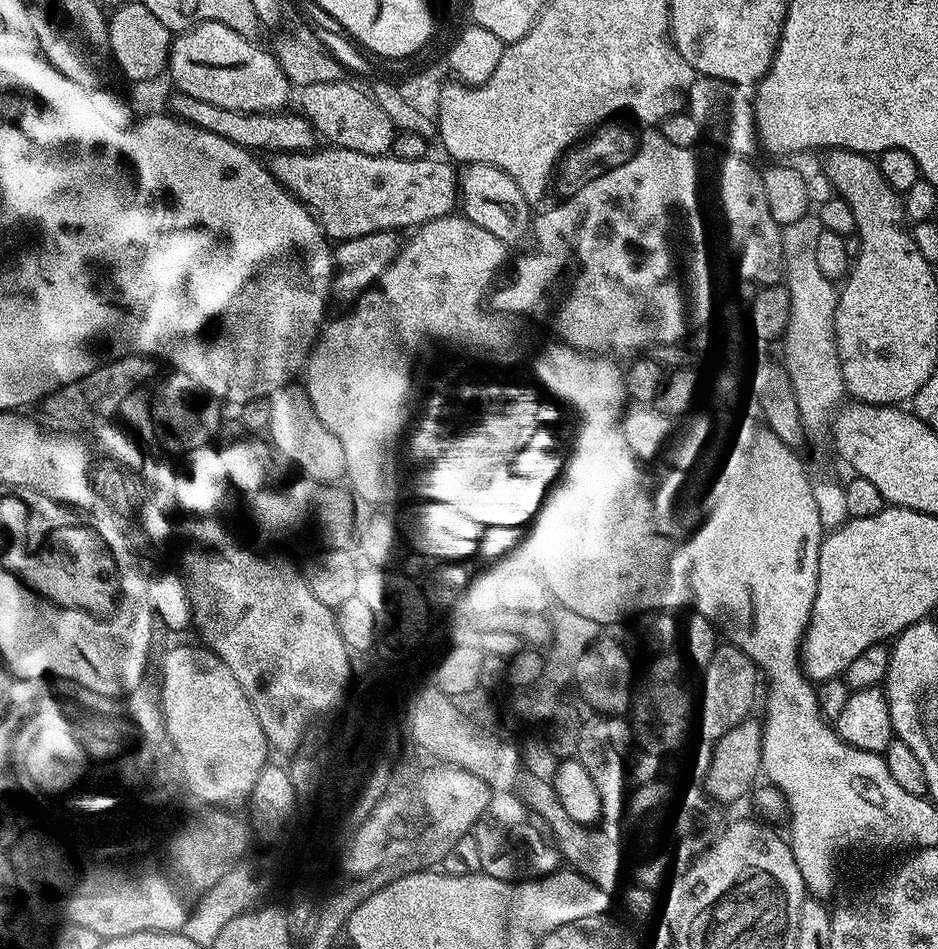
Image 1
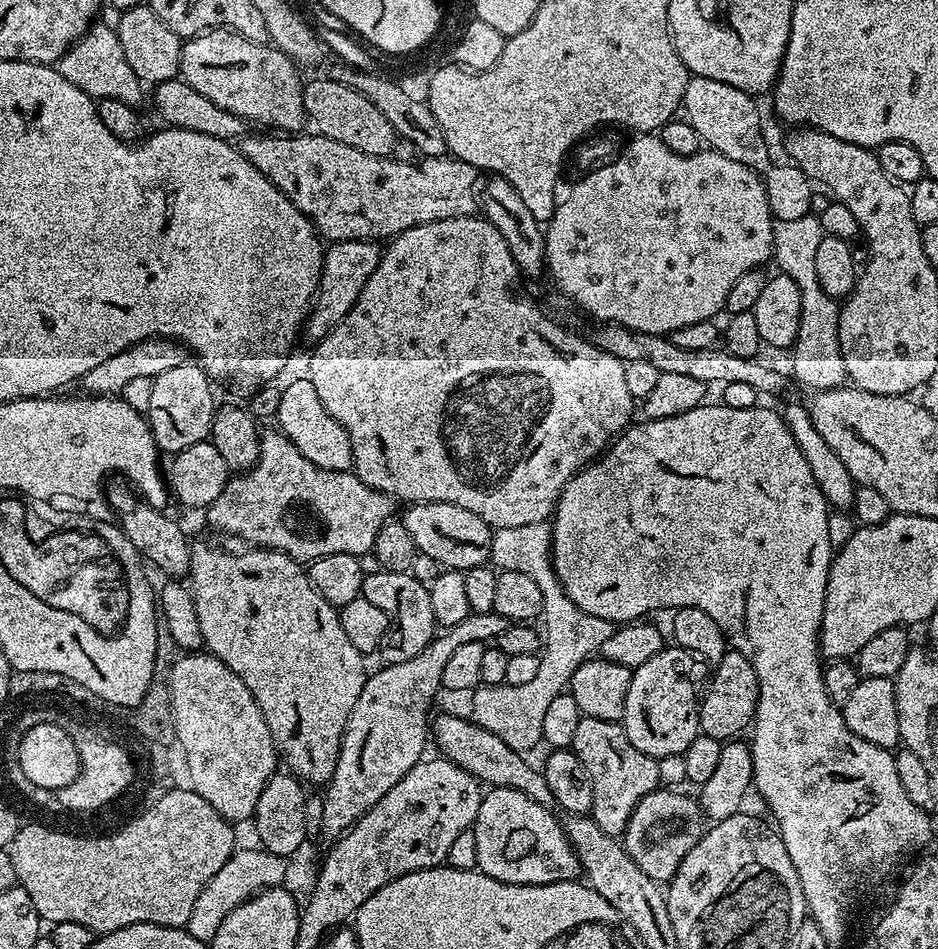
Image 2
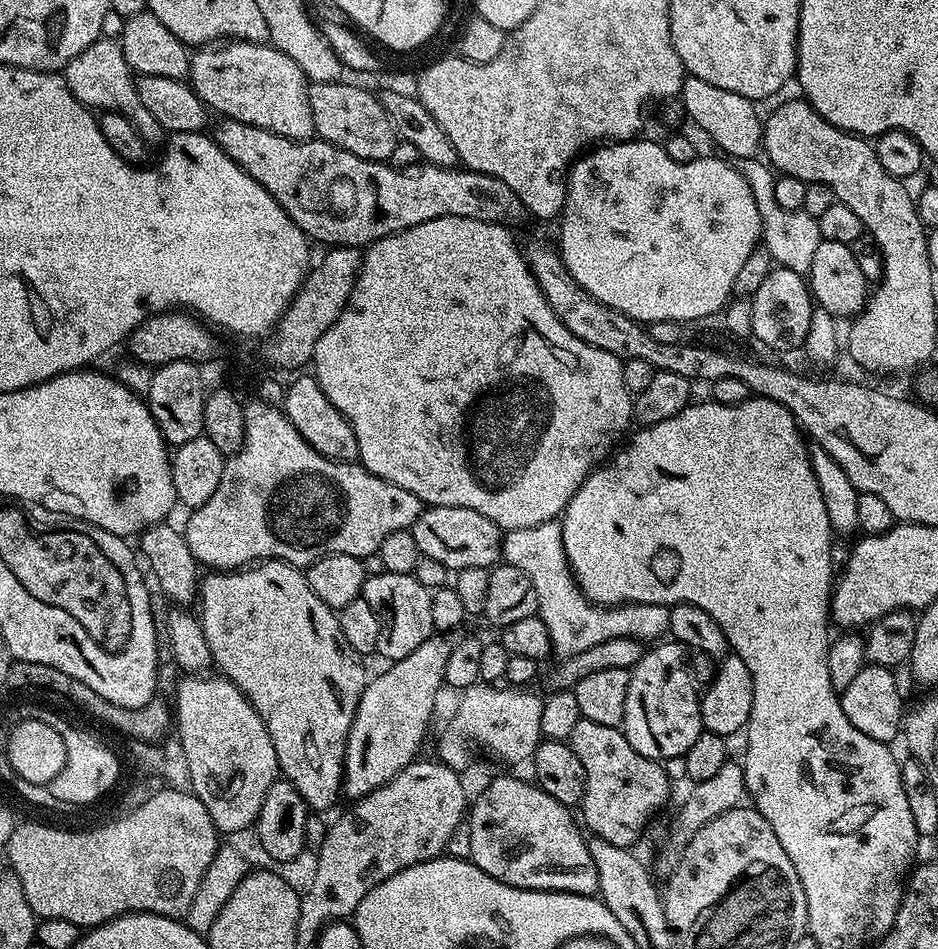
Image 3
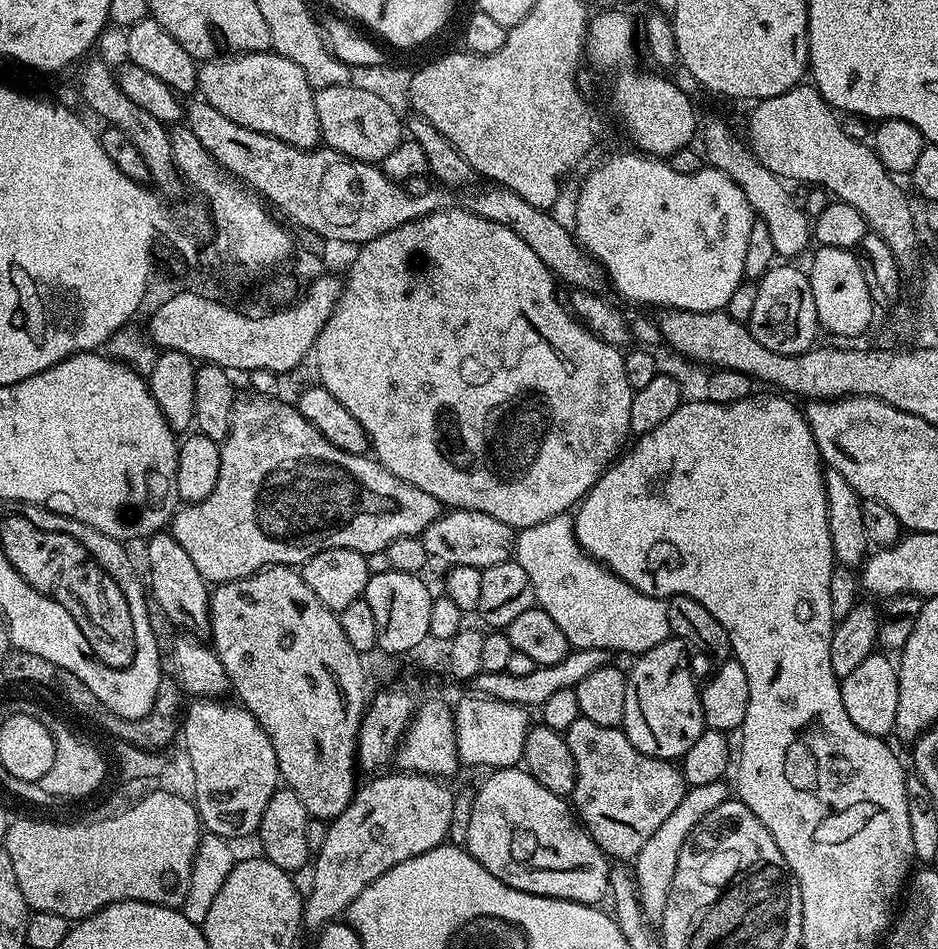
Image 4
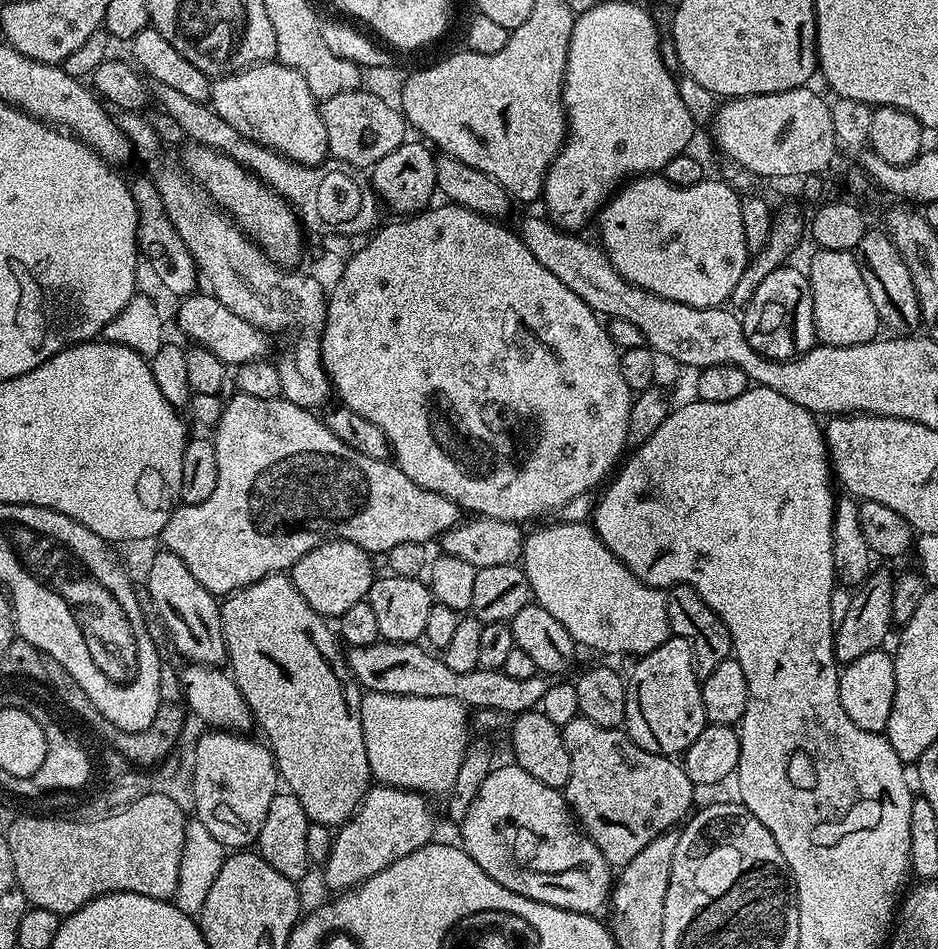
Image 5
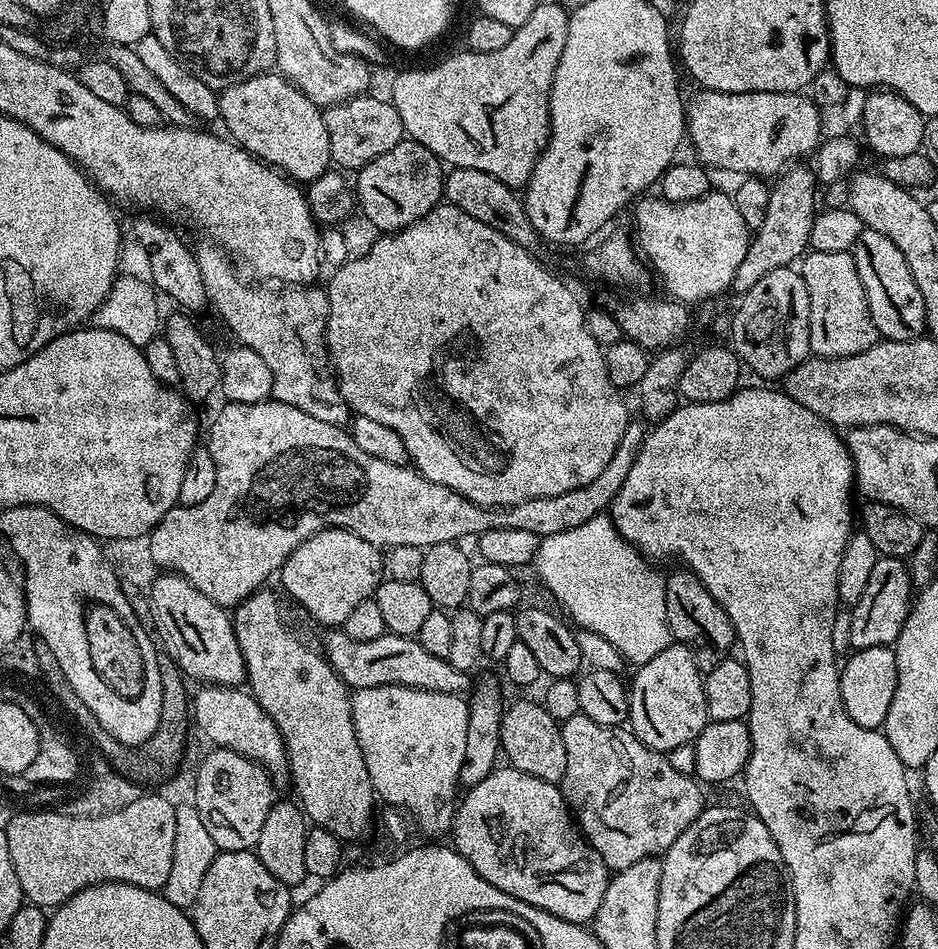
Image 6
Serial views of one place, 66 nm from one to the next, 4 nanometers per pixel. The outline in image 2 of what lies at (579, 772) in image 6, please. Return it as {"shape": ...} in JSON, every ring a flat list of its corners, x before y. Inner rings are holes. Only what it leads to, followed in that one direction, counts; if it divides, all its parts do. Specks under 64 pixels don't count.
{"shape":[[581,716,571,751,575,752,582,766,586,766,586,774,590,774,590,786,594,786,590,813,592,820,598,822,606,834,623,837,628,819,634,814,638,802,661,787,657,757,642,754,642,750,635,748,626,738,623,723,589,716]]}

